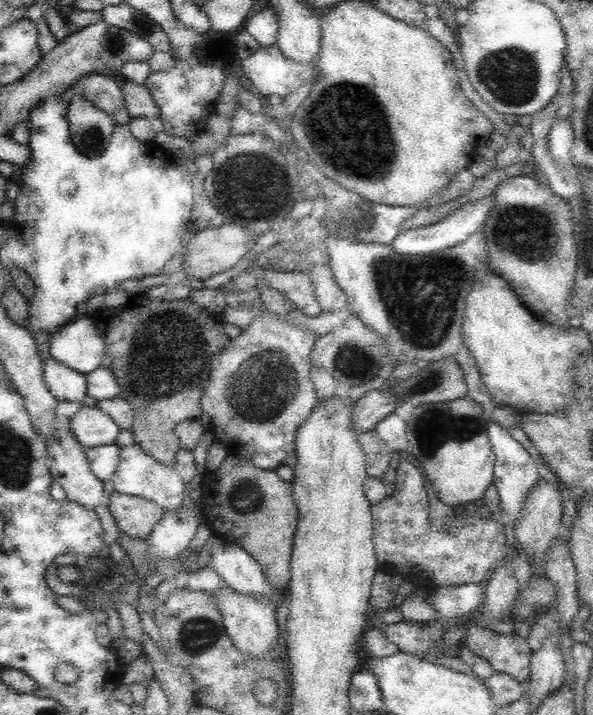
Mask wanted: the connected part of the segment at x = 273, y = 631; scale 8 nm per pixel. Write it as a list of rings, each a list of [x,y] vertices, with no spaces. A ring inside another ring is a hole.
[[[225,583],[210,593],[223,617],[223,626],[232,643],[247,656],[262,656],[278,639],[277,606],[265,594],[240,594]]]

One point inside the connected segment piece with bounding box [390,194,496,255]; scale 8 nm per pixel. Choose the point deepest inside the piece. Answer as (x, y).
(452, 229)

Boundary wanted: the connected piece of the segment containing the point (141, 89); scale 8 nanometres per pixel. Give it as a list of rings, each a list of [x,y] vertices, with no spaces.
[[[120,79],[127,114],[132,118],[152,119],[158,117],[158,105],[145,84],[136,84],[129,79]]]

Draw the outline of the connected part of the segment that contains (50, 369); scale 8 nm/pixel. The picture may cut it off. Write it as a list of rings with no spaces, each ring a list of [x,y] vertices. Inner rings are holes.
[[[52,357],[43,361],[43,379],[58,402],[72,401],[83,404],[87,395],[87,375],[72,370]]]

